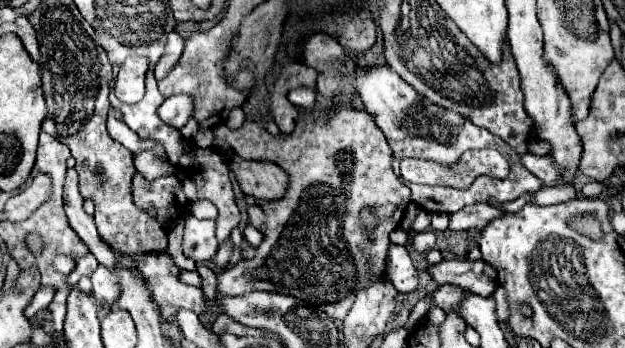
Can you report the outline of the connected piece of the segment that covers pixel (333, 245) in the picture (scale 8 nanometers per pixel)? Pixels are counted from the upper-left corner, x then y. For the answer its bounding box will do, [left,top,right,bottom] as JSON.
[214,106,410,320]

